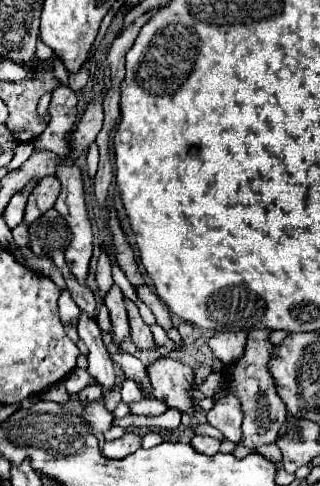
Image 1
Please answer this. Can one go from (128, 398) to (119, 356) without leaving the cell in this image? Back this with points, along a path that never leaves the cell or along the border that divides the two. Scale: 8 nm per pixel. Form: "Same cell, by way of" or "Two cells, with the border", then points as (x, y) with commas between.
Two cells, with the border (123, 377), (132, 379), (132, 381), (134, 381), (136, 385), (139, 385), (141, 390), (143, 391)

